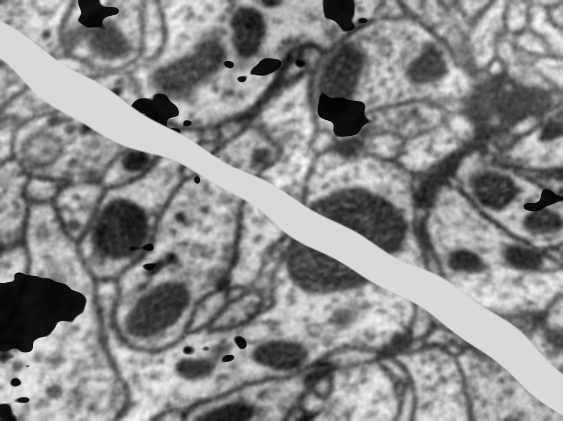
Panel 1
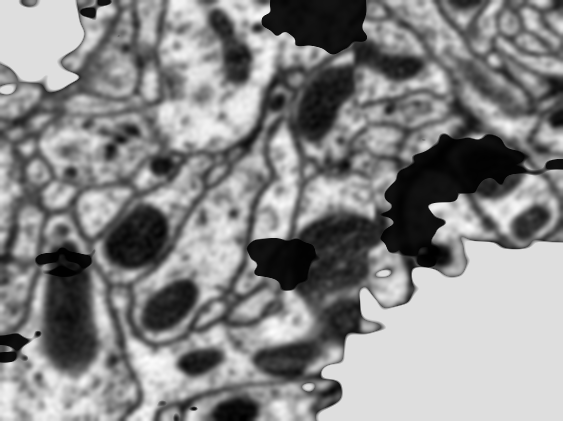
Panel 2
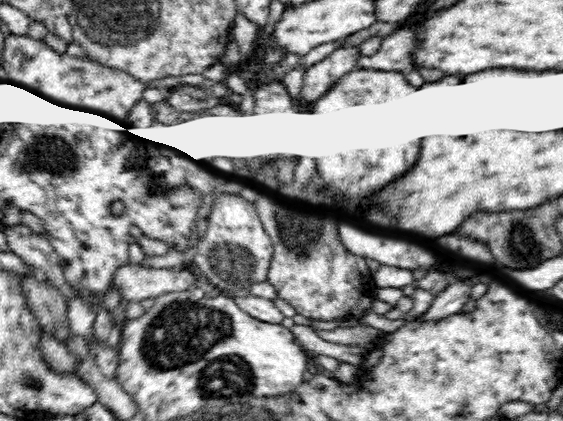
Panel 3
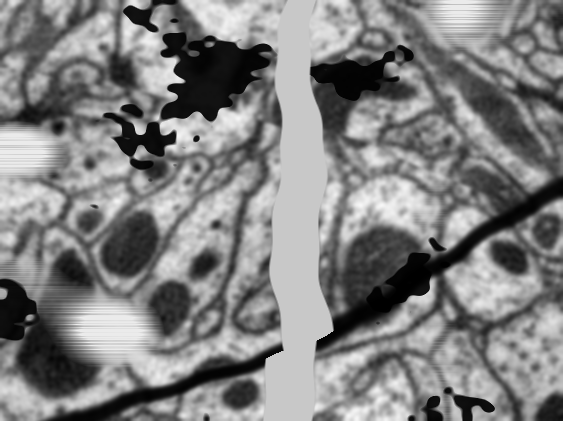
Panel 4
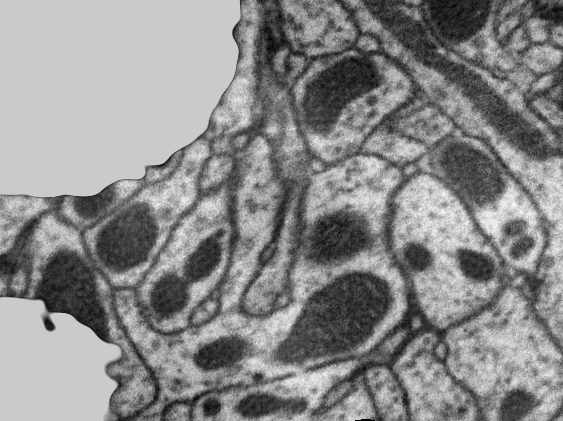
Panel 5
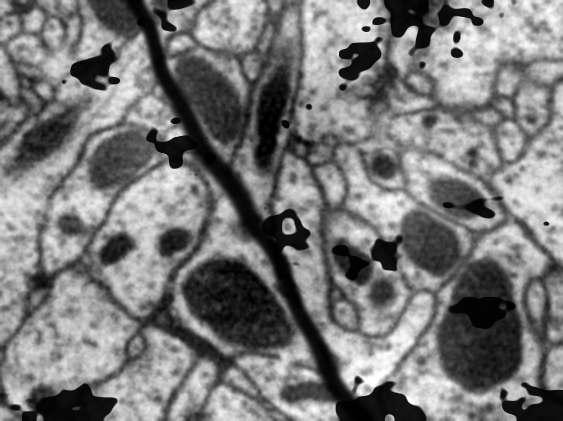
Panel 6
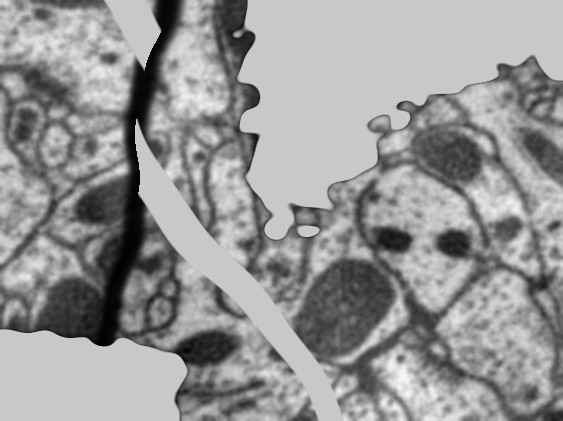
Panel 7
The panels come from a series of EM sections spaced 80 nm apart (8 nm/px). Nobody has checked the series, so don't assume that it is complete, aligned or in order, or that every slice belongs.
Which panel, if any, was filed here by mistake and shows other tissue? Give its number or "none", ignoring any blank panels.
3

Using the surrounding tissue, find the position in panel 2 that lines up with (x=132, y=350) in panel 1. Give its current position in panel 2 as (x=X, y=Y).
(x=142, y=346)

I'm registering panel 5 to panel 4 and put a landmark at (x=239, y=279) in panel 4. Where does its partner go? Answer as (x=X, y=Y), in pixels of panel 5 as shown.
(x=241, y=268)

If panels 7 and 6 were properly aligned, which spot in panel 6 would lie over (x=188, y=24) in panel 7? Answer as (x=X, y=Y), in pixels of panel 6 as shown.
(x=334, y=44)

